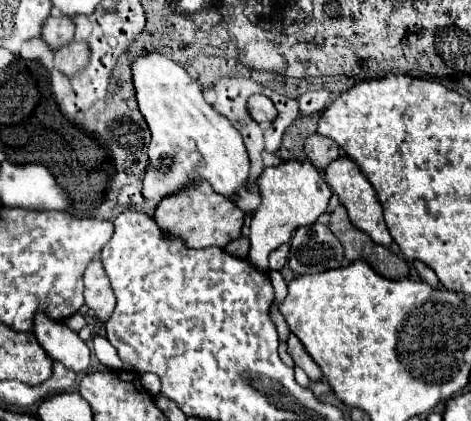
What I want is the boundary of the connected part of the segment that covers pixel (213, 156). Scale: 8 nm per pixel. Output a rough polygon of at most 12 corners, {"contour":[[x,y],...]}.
{"contour":[[159,53],[135,59],[151,131],[143,197],[203,179],[235,201],[251,161],[201,85]]}

